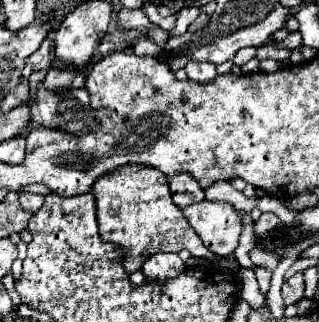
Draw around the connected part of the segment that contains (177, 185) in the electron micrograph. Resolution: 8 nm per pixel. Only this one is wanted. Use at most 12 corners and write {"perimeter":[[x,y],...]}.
{"perimeter":[[190,174],[170,178],[170,194],[180,208],[204,200]]}

